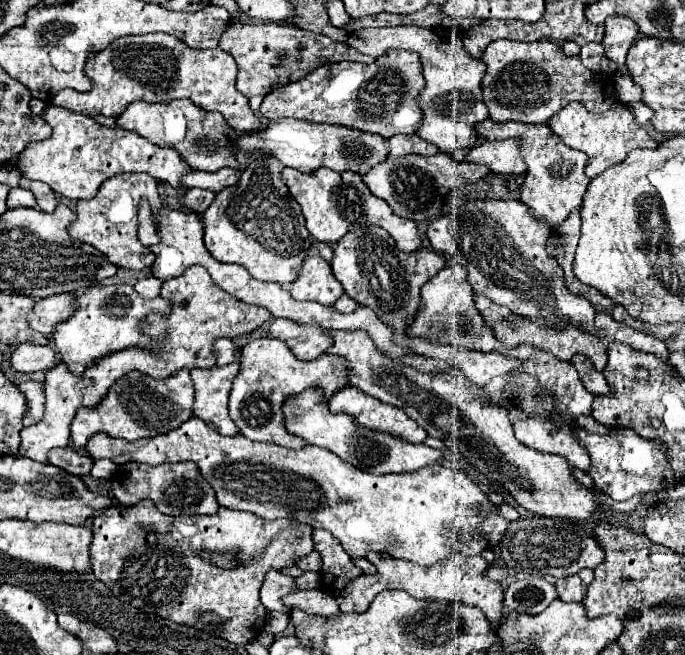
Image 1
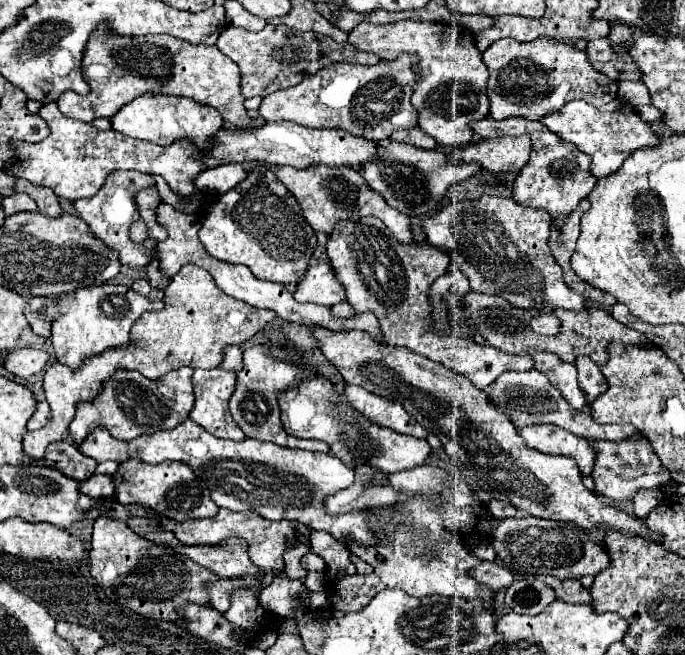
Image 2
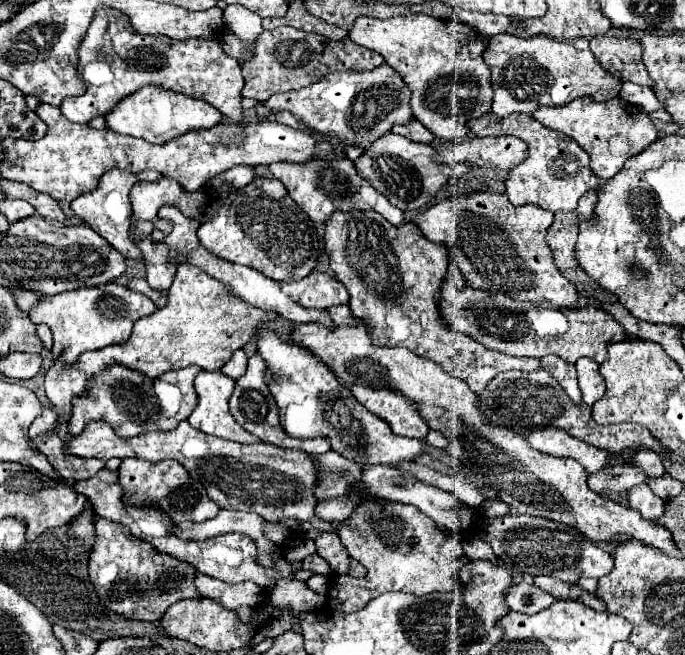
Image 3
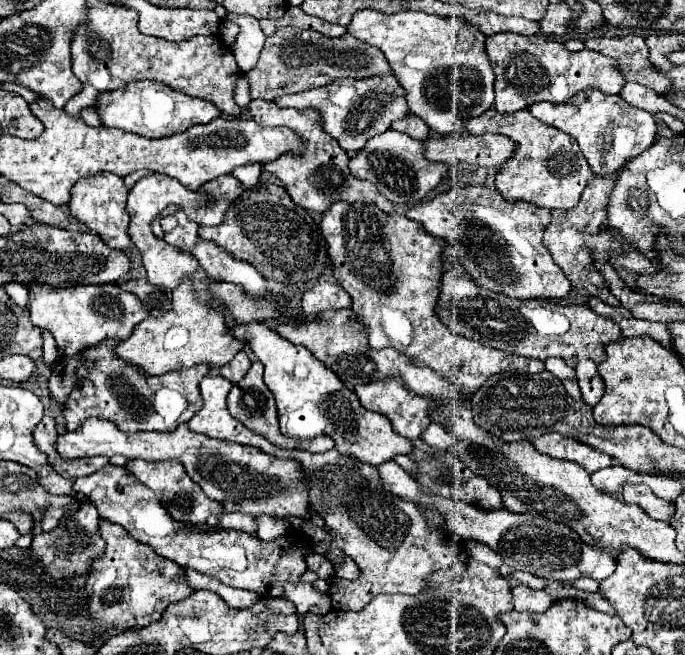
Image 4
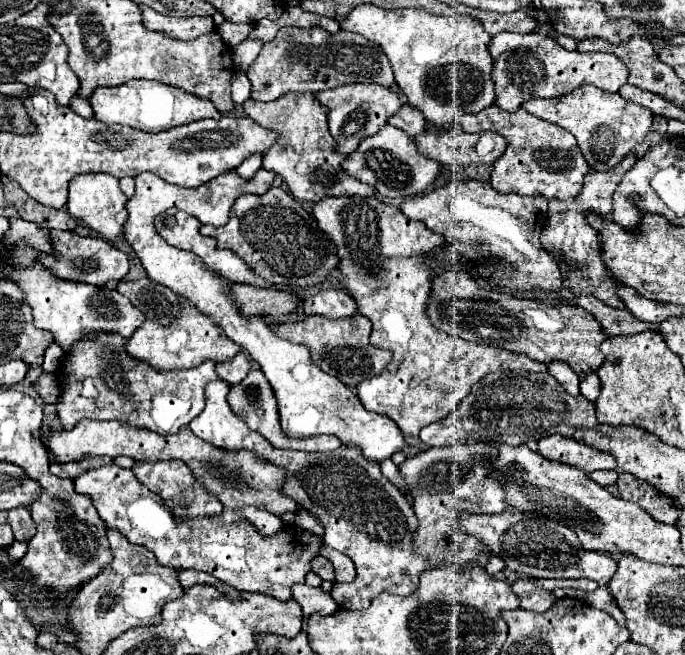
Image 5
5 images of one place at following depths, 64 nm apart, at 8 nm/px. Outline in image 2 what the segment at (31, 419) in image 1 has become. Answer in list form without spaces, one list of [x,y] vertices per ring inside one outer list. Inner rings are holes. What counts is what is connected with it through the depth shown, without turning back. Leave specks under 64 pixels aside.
[[[38,402],[38,406],[36,406],[36,414],[34,414],[32,420],[28,422],[28,430],[42,428],[48,420],[50,420],[50,408],[48,408],[48,404],[46,404],[46,402]]]

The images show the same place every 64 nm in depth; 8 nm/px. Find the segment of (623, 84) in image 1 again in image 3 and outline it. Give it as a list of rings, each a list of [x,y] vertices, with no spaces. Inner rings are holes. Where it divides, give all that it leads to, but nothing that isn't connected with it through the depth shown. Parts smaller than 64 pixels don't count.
[[[624,82],[624,84],[622,84],[620,98],[624,98],[626,102],[630,102],[632,106],[636,106],[636,108],[640,108],[640,110],[644,110],[644,112],[654,112],[654,110],[664,108],[664,106],[656,100],[656,94],[652,92],[652,88],[638,86],[638,84],[632,84],[632,82]]]

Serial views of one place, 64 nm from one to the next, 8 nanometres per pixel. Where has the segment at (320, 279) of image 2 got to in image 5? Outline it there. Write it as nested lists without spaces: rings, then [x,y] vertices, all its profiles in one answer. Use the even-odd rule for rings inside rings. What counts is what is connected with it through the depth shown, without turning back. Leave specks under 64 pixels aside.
[[[322,290],[304,300],[304,312],[308,316],[314,314],[326,318],[344,318],[344,316],[356,316],[358,308],[348,294],[340,290]]]

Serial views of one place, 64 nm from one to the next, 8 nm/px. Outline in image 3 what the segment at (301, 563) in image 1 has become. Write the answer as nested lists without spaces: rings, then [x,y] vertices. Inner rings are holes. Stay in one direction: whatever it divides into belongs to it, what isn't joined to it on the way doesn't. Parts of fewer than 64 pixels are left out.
[[[318,554],[306,556],[306,558],[302,560],[302,568],[312,570],[314,574],[324,574],[324,576],[328,576],[328,574],[330,574],[330,566],[328,566],[328,562],[326,562],[324,558],[320,558]]]

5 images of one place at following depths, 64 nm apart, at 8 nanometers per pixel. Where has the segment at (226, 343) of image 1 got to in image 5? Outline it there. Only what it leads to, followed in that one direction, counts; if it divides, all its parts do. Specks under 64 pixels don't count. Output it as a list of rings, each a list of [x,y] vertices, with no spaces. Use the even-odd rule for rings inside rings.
[[[238,352],[232,360],[226,360],[226,362],[218,362],[216,364],[216,372],[220,376],[220,380],[228,382],[228,384],[238,384],[242,382],[248,372],[250,372],[250,362],[248,358],[244,356],[244,352]]]

